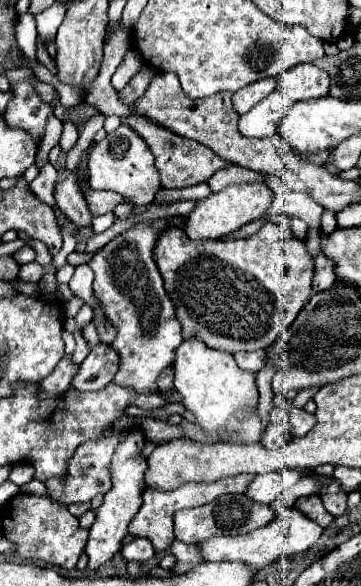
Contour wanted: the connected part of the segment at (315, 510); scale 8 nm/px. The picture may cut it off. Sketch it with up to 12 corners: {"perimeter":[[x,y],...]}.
{"perimeter":[[318,495],[300,497],[296,501],[302,513],[320,521],[322,527],[334,521],[322,507]]}

